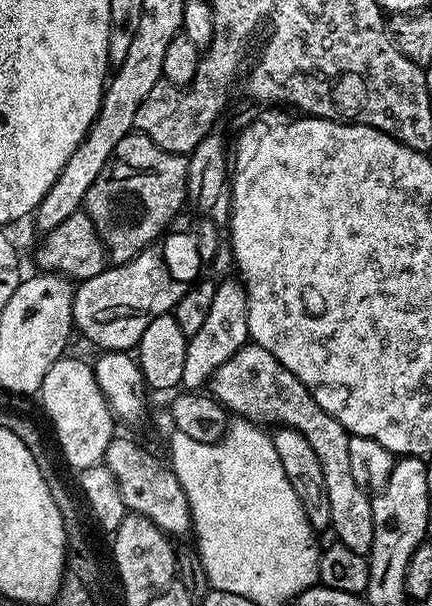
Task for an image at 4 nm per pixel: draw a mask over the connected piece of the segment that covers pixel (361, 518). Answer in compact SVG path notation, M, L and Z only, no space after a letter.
M249 342L240 347L238 354L234 354L234 358L218 366L218 370L212 375L210 381L210 392L219 404L223 404L228 409L229 413L249 420L251 424L261 426L272 424L271 426L298 430L298 434L302 434L302 438L306 438L306 442L314 446L314 454L318 454L318 462L322 462L322 474L326 478L326 490L330 498L330 514L332 515L330 528L331 531L336 531L335 539L339 543L350 546L350 550L355 552L365 554L371 552L374 542L372 502L369 493L360 488L358 482L354 482L354 473L350 470L350 442L348 441L350 433L333 416L326 414L326 410L322 410L318 402L314 402L307 384L294 378L294 374L290 374L290 370L286 370L286 366L282 366L282 362L278 362L278 358L270 354L270 350L262 350L262 346Z

